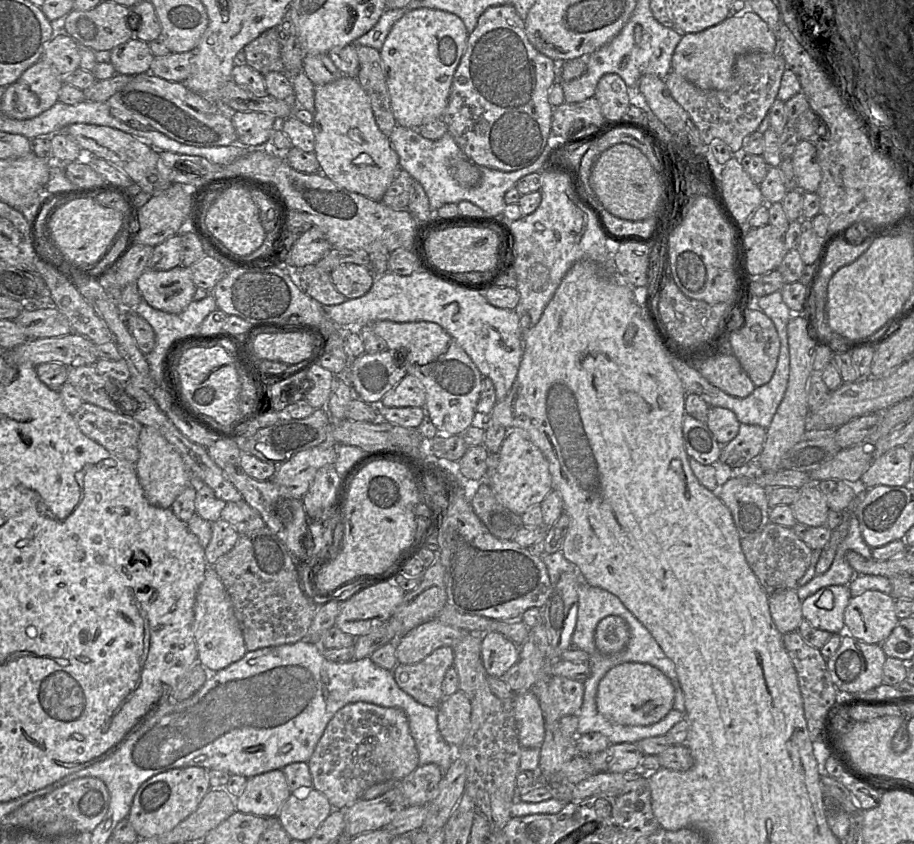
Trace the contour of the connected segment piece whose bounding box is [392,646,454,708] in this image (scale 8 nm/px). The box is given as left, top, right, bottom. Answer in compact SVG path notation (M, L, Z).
M443 646L416 664L398 663L392 672L400 689L420 704L437 708L445 698L442 683L453 662L453 647Z

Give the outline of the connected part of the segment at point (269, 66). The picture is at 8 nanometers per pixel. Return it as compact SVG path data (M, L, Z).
M268 29L246 44L242 51L246 64L265 75L268 72L284 72L280 43L276 29Z

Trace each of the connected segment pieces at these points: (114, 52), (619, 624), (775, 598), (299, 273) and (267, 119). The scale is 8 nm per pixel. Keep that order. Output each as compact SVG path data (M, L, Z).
M133 37L110 50L110 63L116 73L133 76L149 72L152 55L148 43Z
M610 615L598 622L594 639L598 651L613 654L623 650L630 638L628 623L620 616Z
M783 589L769 595L772 619L781 634L798 629L804 619L802 601L795 589Z
M314 264L288 269L290 269L291 279L297 286L322 305L337 305L347 300L334 287L330 272L318 268Z
M253 111L230 112L230 118L236 130L238 142L250 146L263 145L267 142L276 128L281 129L281 120L285 119L272 114Z

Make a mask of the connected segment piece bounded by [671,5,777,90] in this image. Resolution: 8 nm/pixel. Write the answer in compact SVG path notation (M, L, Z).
M750 6L721 23L696 33L682 34L672 55L671 70L703 90L727 90L731 86L732 69L738 55L746 52L776 53L777 40Z

